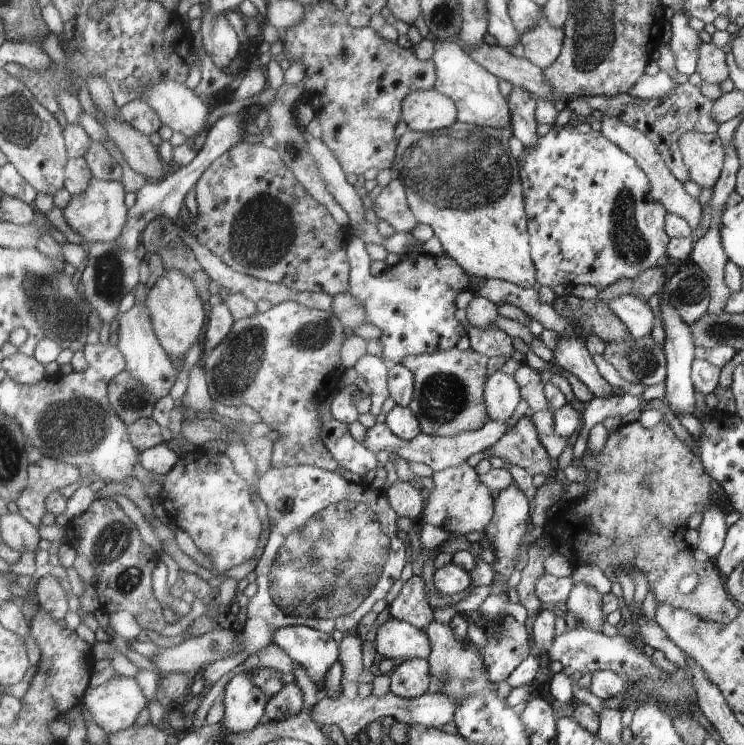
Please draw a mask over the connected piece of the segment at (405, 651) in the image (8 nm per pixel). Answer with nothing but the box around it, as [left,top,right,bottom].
[374,618,431,662]

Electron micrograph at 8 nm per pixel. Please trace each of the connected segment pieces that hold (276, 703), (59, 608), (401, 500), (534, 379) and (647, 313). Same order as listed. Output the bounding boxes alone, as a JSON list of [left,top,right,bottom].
[[265,684,303,723],[35,574,69,620],[385,481,425,520],[513,364,551,411],[608,295,656,338]]

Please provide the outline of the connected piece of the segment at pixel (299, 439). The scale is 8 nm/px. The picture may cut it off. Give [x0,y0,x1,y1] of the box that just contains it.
[201,301,347,472]

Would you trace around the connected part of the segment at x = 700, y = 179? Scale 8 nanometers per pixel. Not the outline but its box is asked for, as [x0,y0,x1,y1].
[678,131,724,188]

